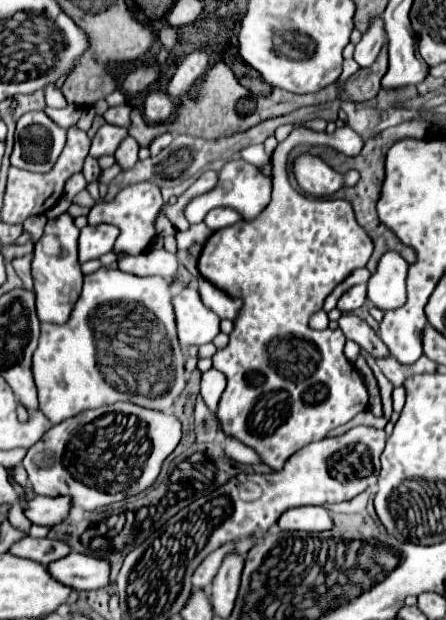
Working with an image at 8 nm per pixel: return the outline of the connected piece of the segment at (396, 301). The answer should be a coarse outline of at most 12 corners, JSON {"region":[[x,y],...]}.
{"region":[[384,253],[368,279],[368,299],[382,311],[406,303],[408,263]]}

